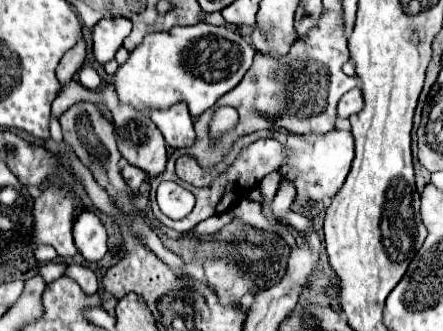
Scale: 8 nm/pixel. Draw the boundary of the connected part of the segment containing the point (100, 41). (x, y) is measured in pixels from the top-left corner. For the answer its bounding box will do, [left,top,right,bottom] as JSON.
[92,17,132,65]

